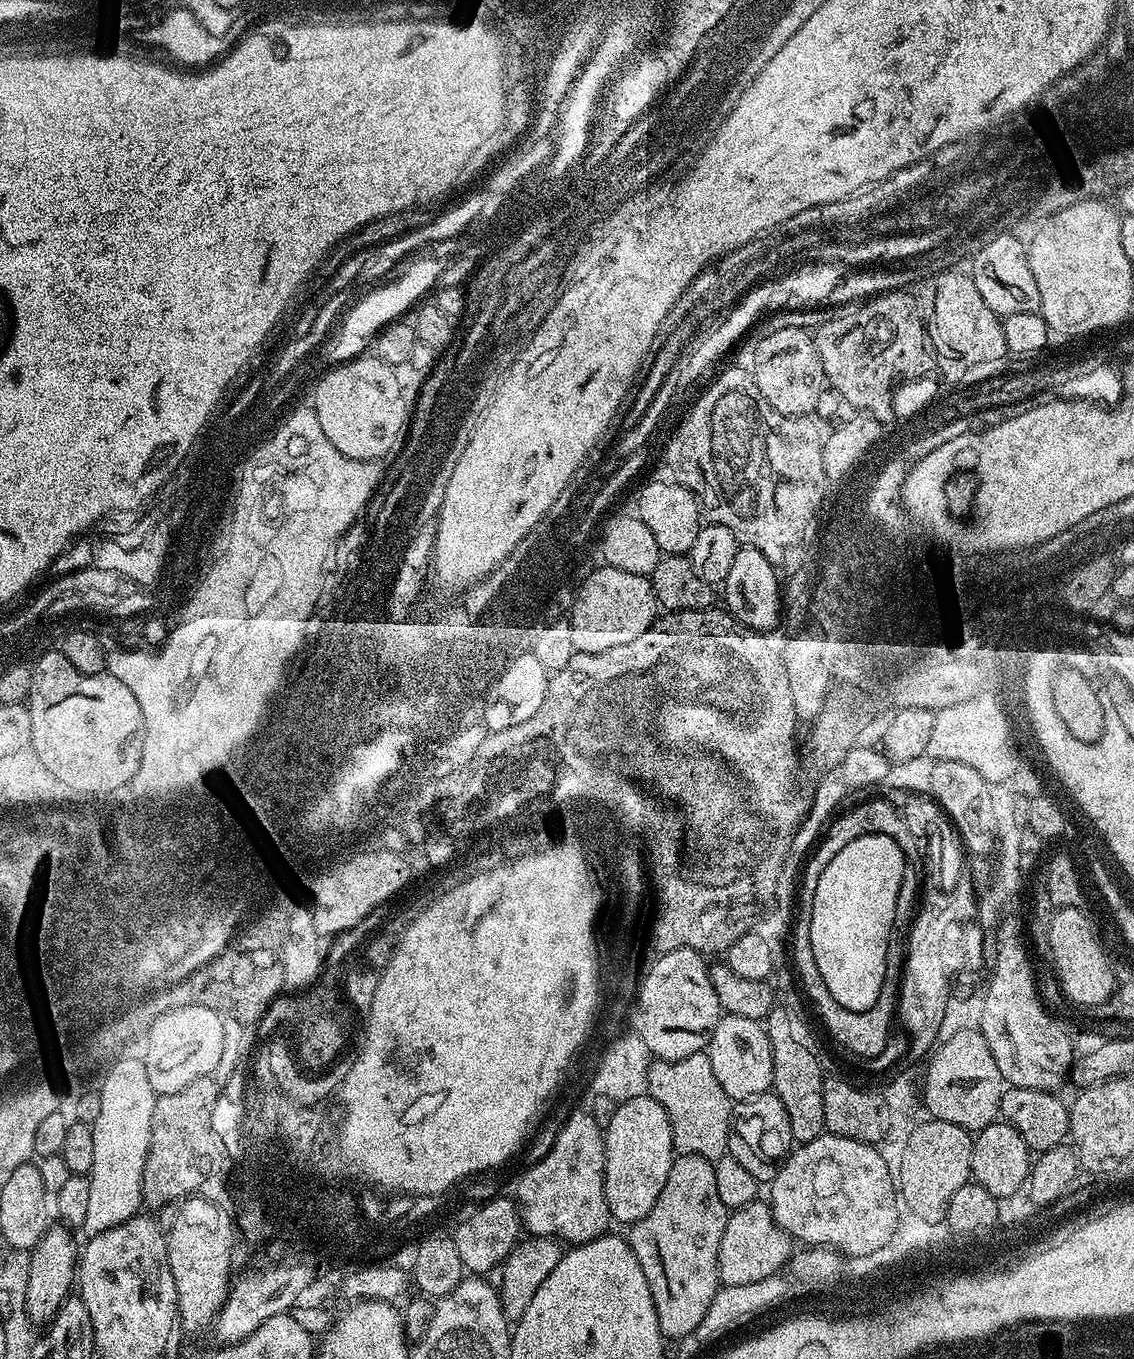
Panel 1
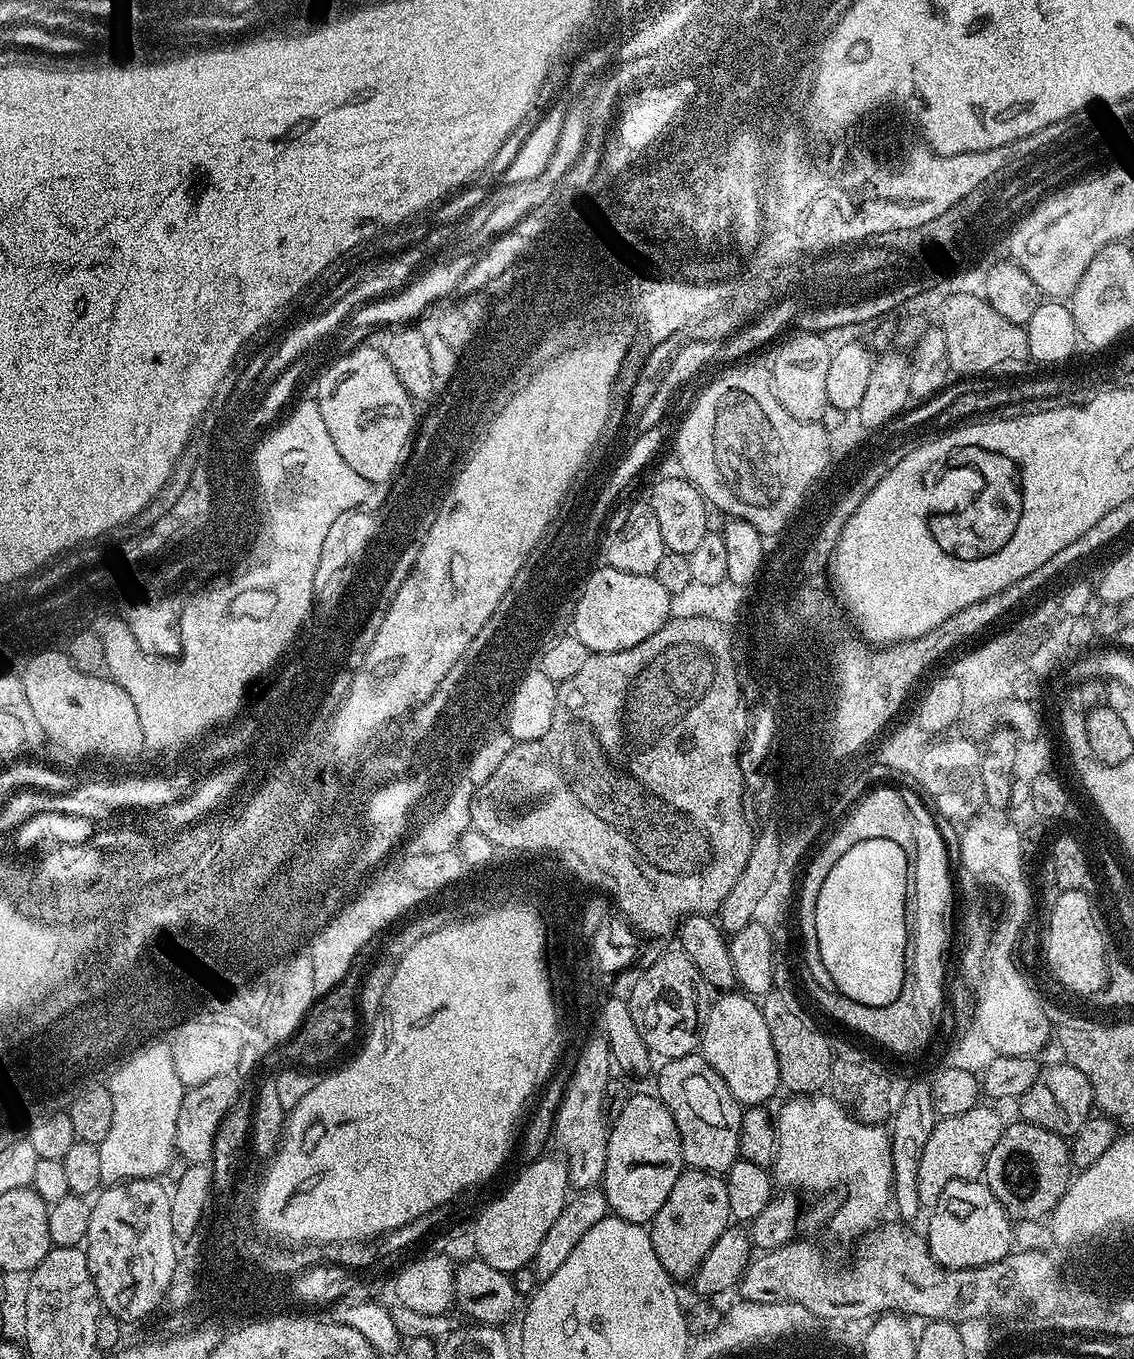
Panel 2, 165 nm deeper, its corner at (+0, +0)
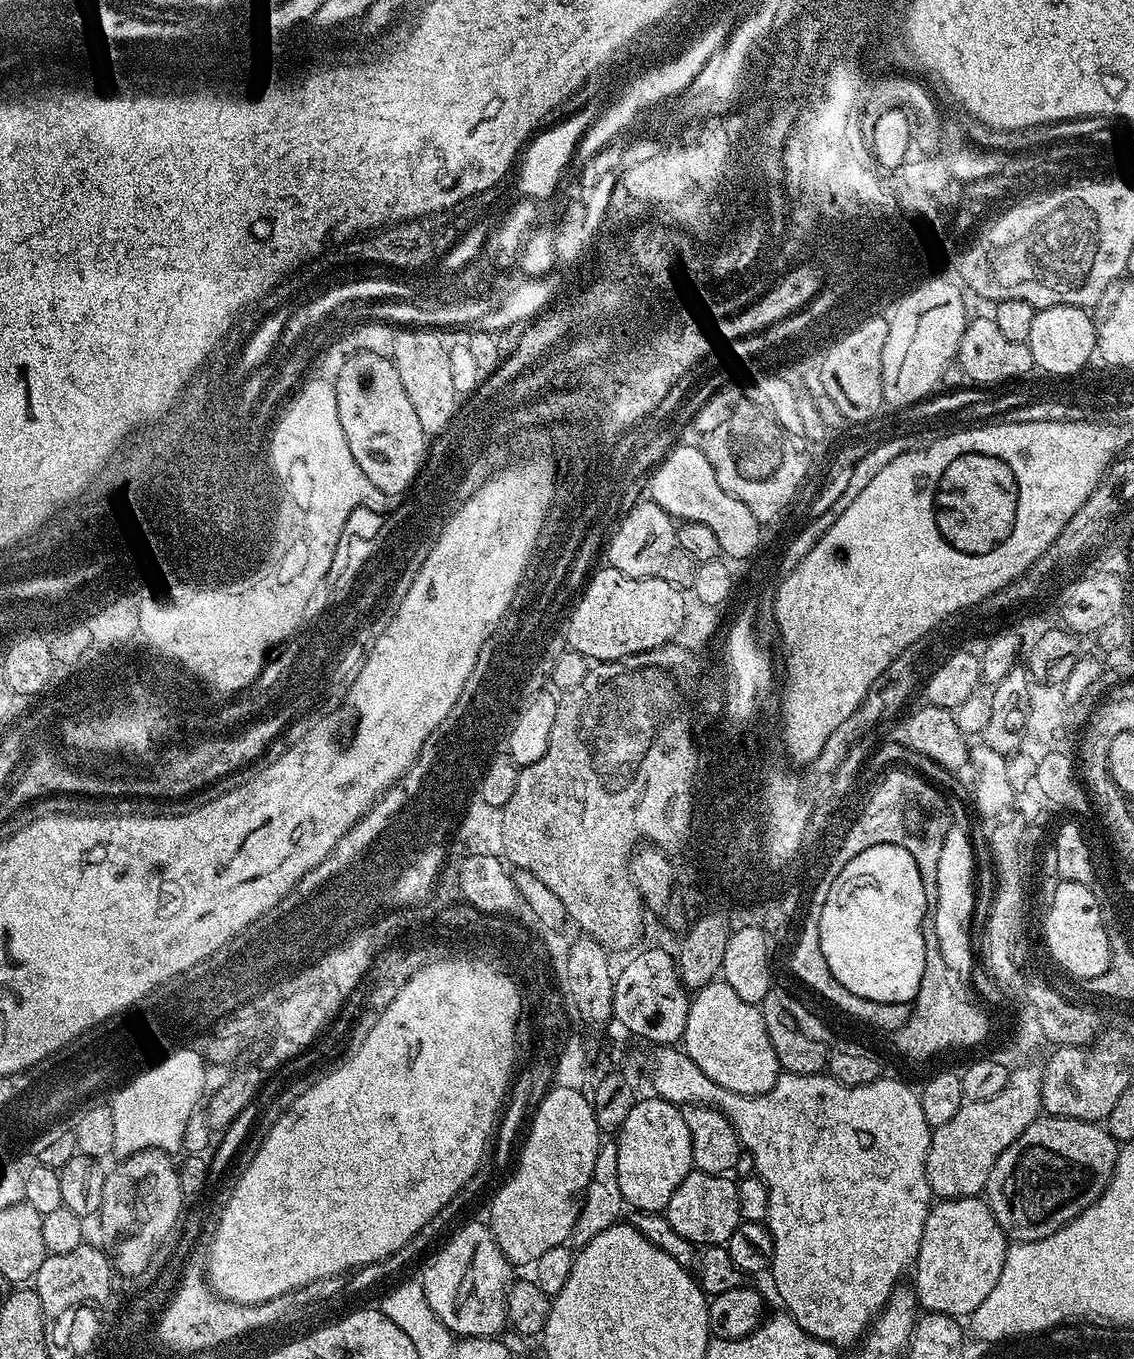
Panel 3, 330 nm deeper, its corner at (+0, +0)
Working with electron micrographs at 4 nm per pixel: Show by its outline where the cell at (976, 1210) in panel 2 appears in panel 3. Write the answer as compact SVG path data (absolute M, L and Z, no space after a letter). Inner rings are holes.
M971 1196L965 1200L933 1203L914 1265L914 1291L919 1307L924 1308L925 1313L937 1312L954 1317L967 1314L968 1309L981 1307L986 1294L994 1290L998 1274L1002 1274L1009 1243L983 1199Z

